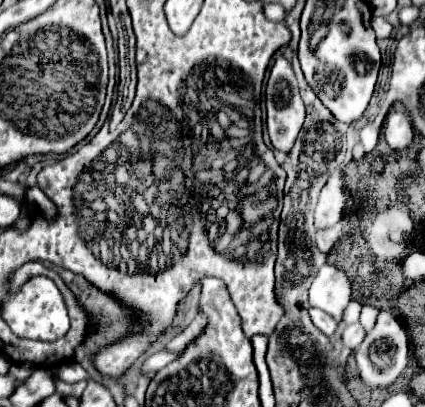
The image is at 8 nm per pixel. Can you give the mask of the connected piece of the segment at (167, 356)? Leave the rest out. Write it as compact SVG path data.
M185 348L179 352L170 352L166 349L161 350L159 353L156 353L149 358L147 358L143 364L142 372L146 374L153 374L161 370L163 367L174 361L179 357Z

